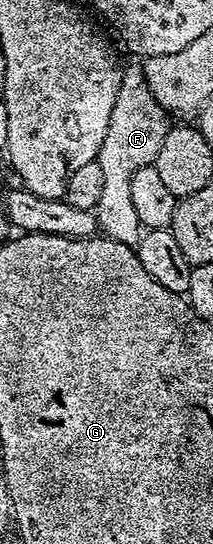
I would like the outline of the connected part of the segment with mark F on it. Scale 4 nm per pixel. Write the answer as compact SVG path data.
M134 64L123 68L120 91L116 91L116 103L108 123L108 135L104 135L104 143L100 143L98 162L104 174L104 192L100 194L96 210L101 236L131 247L137 246L144 232L136 215L136 206L132 203L132 175L136 175L140 167L154 164L156 155L160 155L164 135L172 127L164 107L156 103L156 95L152 95L148 79L144 79L141 64Z

